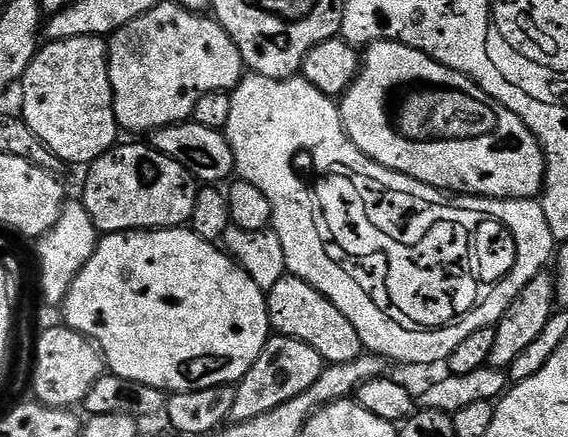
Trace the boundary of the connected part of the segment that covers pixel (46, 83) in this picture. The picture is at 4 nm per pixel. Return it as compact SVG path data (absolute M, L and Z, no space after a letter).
M87 35L61 43L45 42L30 61L18 91L24 94L22 118L26 125L59 157L61 164L90 165L117 146L108 45L103 38Z

